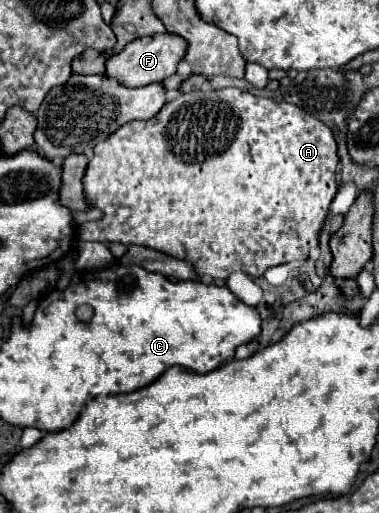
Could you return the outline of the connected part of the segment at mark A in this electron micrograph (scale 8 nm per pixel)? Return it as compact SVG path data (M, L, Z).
M207 89L207 91L193 91L183 93L179 99L169 101L159 115L147 121L131 121L117 129L107 141L101 141L95 145L95 155L87 165L85 173L85 197L89 203L99 207L103 211L103 219L95 223L83 223L77 227L77 237L81 241L101 241L101 243L125 243L125 245L143 245L149 249L163 251L171 257L191 261L199 273L199 277L211 277L227 281L227 277L235 271L243 271L251 277L261 277L269 267L281 265L281 263L295 263L295 261L307 261L311 255L311 249L319 247L319 231L325 225L325 219L329 215L331 203L339 191L337 185L337 143L331 133L331 129L319 121L317 117L305 115L297 105L291 103L275 103L265 97L255 97L251 93L245 93L241 89Z

